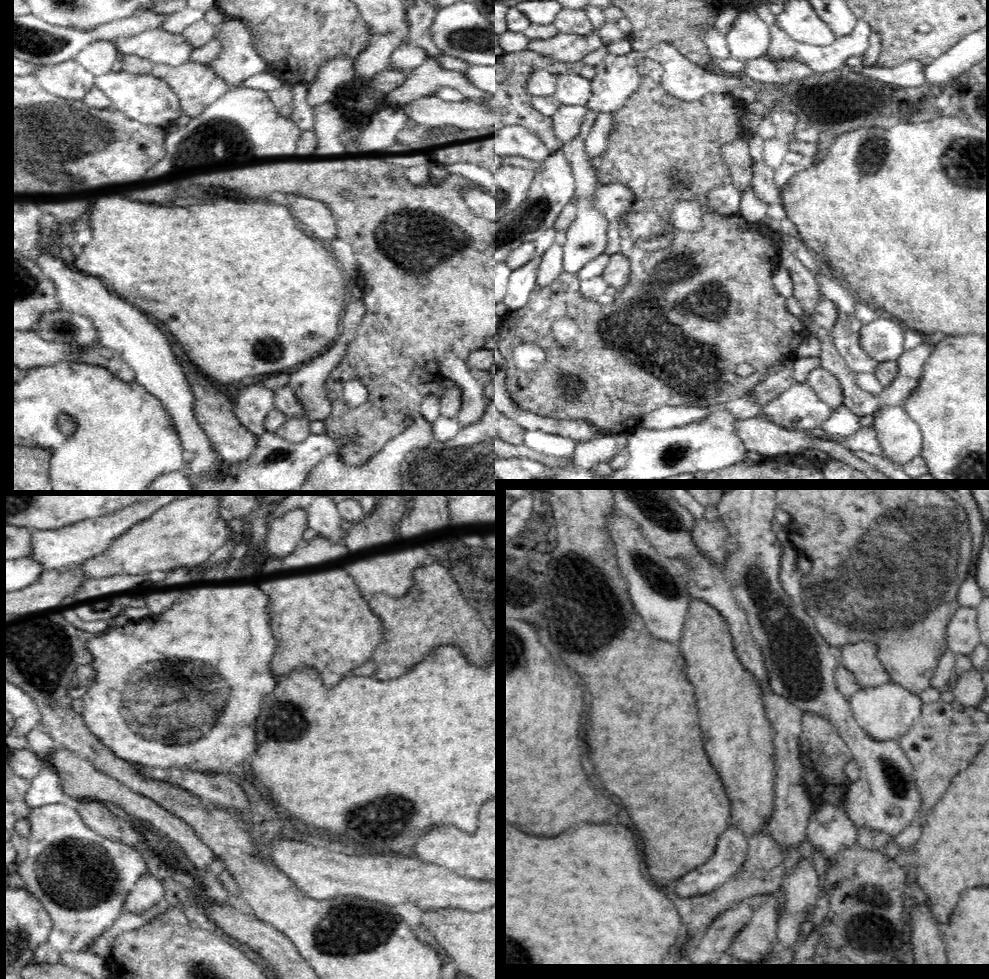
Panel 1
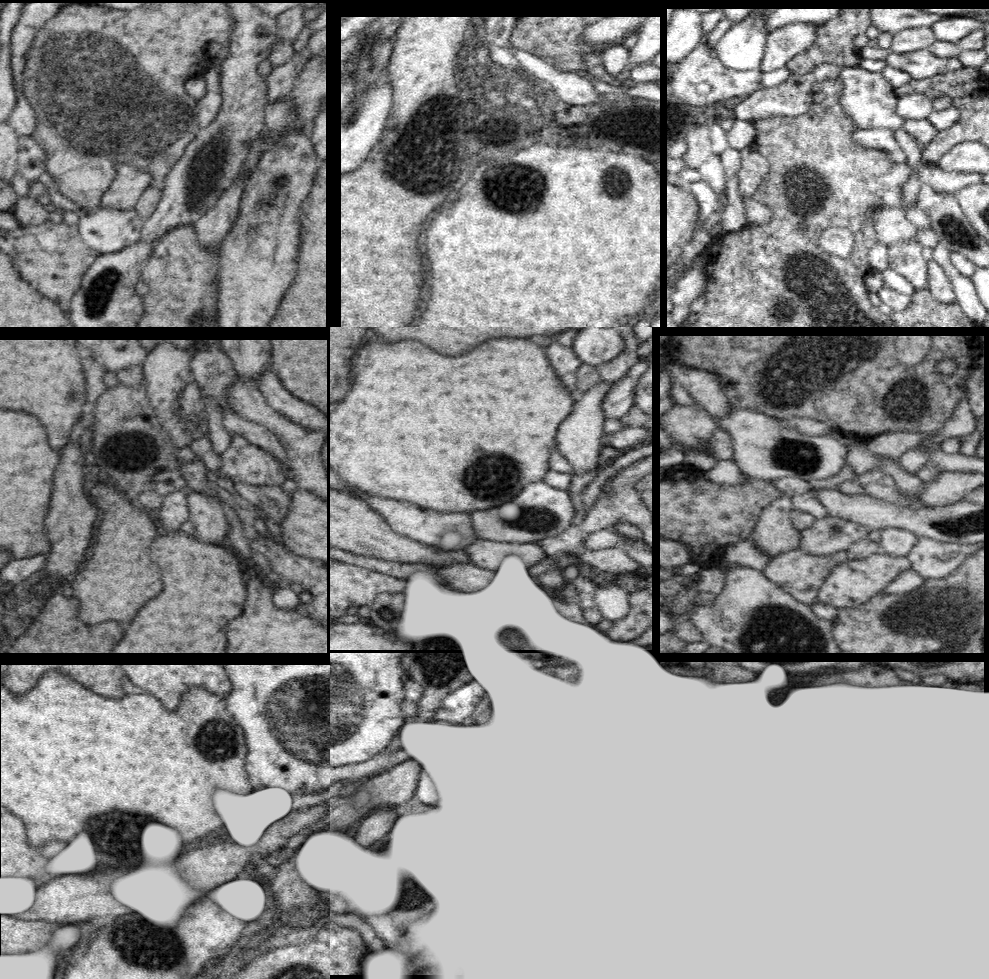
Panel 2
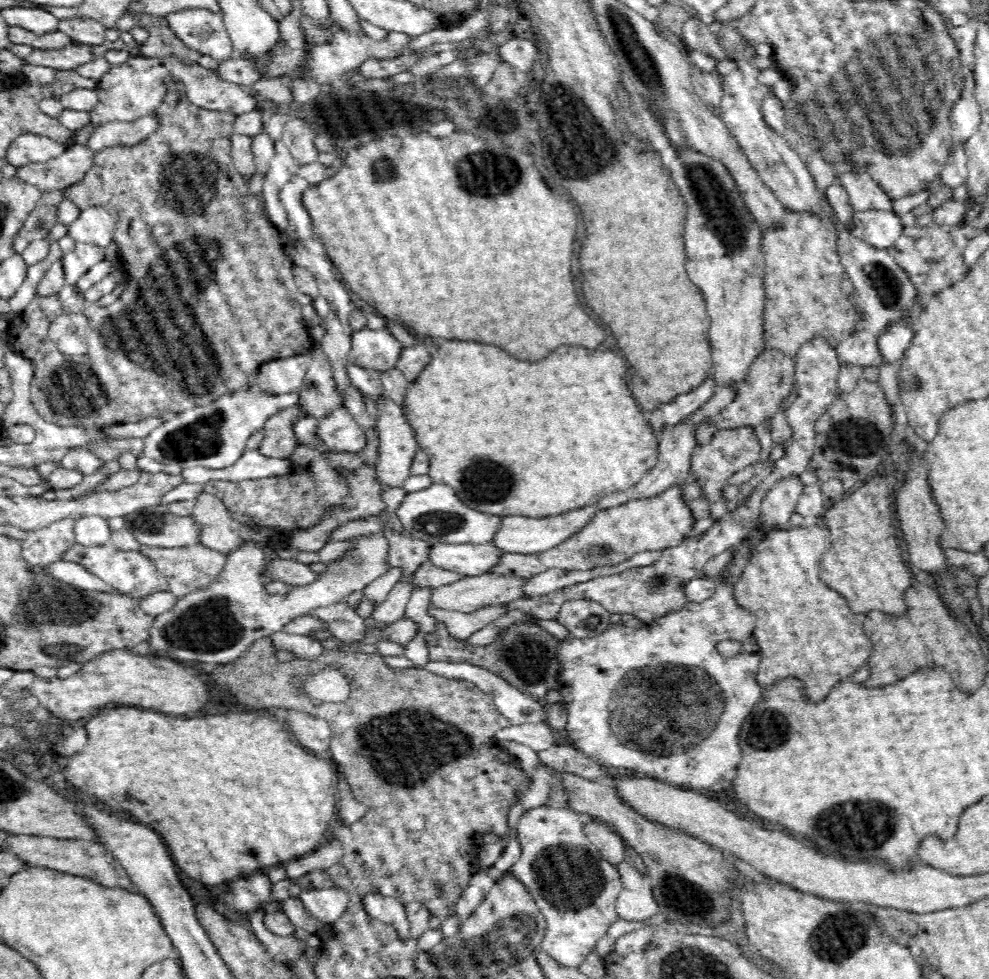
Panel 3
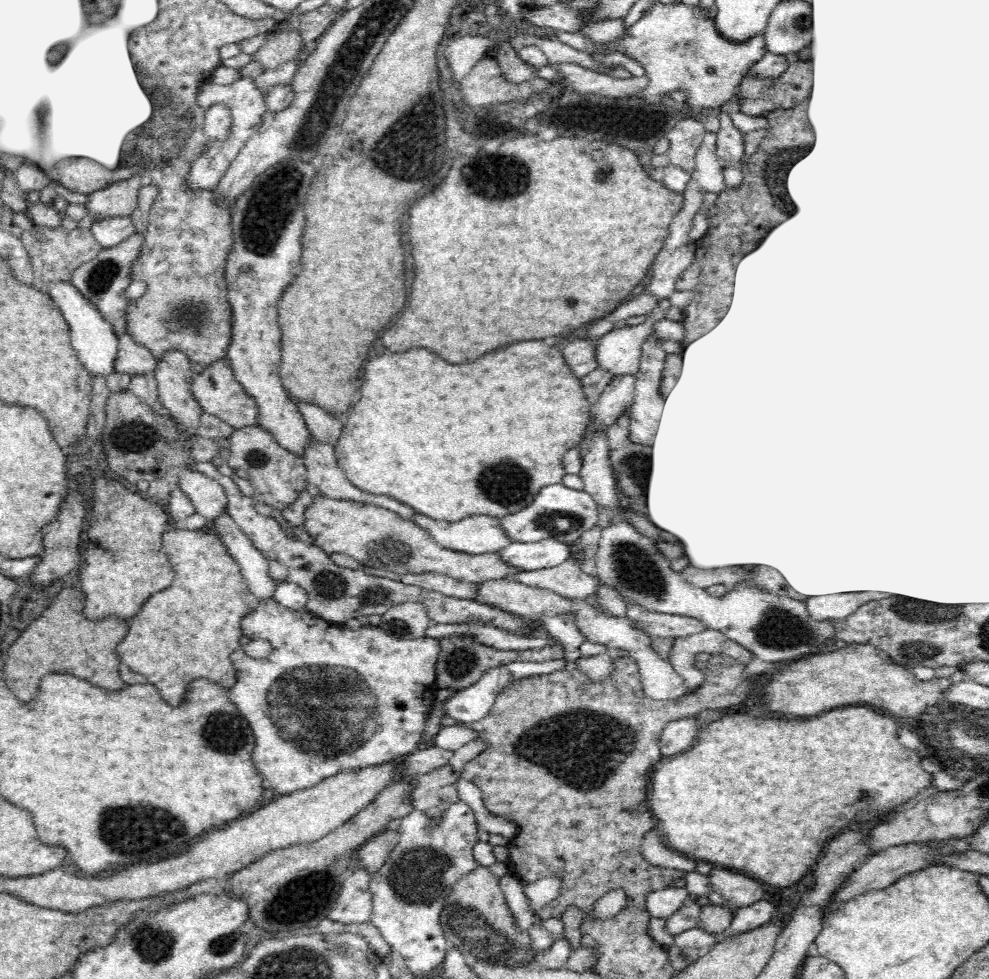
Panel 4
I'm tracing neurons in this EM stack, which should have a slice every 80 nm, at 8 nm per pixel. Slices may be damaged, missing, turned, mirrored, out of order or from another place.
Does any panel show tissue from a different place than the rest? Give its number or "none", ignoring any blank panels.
none

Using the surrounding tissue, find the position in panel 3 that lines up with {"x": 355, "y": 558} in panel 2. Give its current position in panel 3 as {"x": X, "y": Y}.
{"x": 625, "y": 561}

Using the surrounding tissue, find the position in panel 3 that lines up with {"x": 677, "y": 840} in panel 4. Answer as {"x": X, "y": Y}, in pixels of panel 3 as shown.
{"x": 311, "y": 840}

